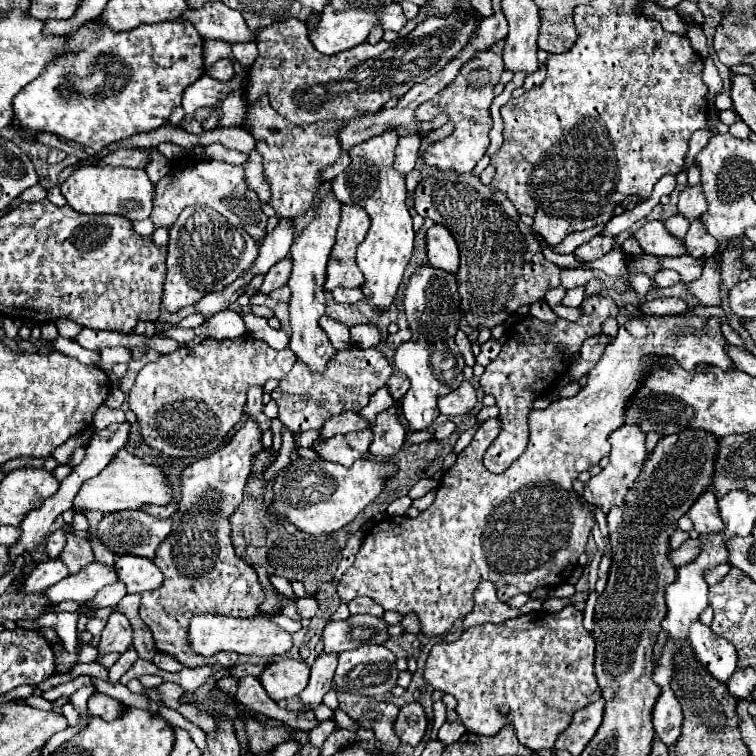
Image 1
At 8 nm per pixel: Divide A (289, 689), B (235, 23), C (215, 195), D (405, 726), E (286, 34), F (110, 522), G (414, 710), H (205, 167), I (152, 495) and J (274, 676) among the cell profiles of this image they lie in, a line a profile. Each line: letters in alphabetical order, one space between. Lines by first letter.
A J
B
C H
D G
E
F
I

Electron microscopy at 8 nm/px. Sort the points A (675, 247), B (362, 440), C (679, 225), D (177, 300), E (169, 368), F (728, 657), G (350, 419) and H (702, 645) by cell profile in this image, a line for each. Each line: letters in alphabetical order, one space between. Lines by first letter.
A
B
C
D
E
F H
G

